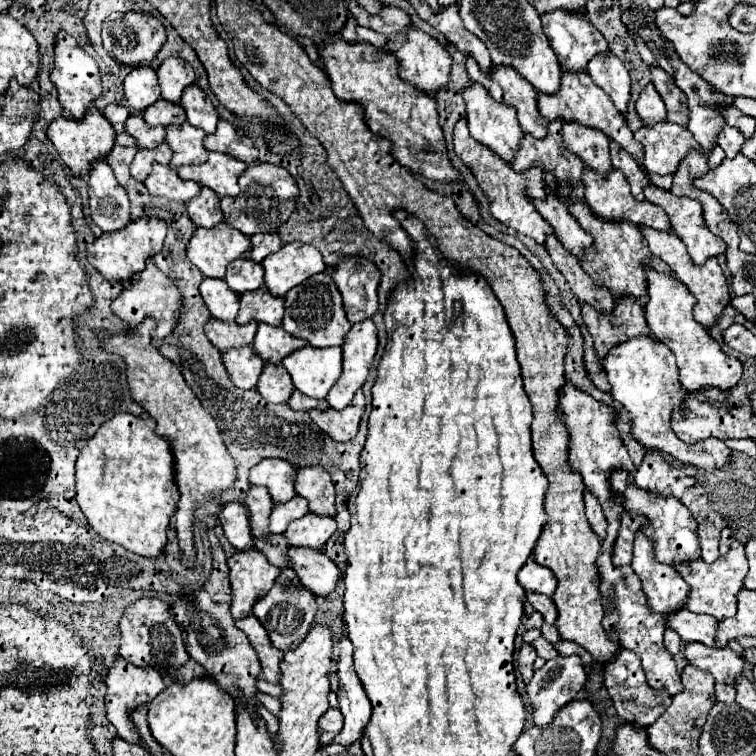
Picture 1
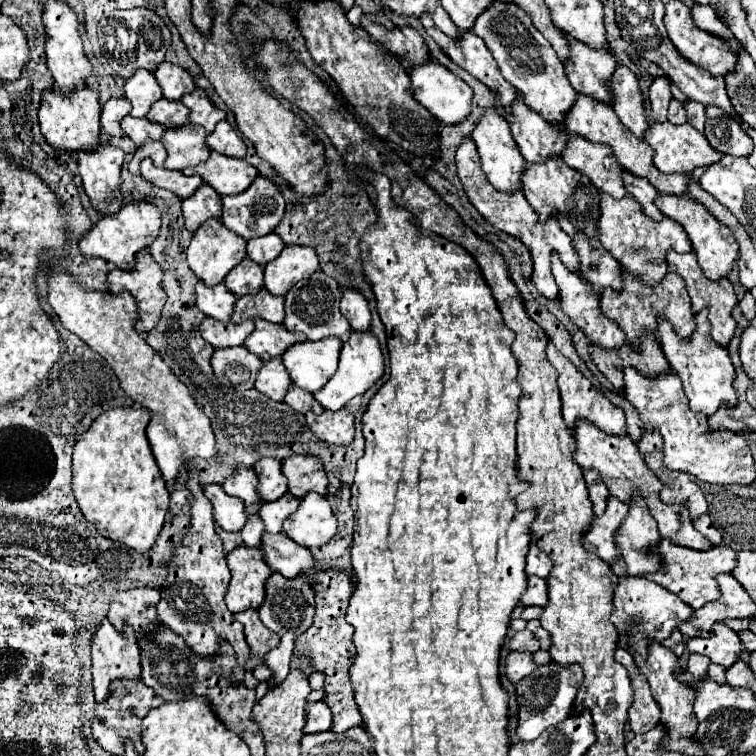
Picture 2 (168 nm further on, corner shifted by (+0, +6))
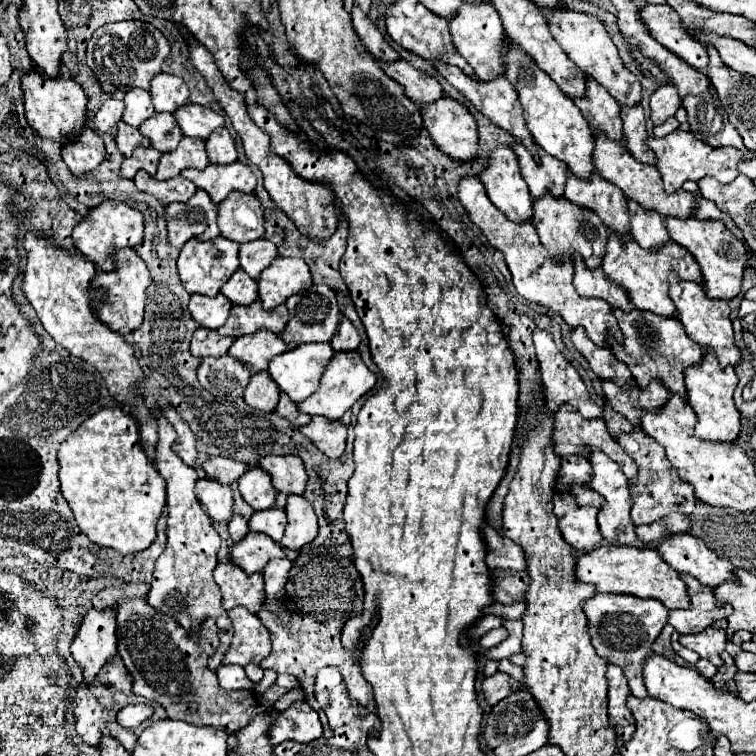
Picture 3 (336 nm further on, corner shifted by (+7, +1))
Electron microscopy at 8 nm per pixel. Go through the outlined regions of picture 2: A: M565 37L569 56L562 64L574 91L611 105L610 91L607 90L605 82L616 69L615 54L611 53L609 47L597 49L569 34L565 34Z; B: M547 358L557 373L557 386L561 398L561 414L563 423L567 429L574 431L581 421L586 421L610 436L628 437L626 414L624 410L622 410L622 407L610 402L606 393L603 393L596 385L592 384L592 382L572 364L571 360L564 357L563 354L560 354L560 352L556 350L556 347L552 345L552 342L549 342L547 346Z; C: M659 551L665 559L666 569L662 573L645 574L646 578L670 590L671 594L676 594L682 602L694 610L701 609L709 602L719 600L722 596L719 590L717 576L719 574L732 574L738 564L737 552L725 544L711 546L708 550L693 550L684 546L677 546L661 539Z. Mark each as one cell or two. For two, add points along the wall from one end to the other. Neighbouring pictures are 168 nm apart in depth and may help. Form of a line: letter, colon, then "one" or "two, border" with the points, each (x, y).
A: one
B: one
C: one

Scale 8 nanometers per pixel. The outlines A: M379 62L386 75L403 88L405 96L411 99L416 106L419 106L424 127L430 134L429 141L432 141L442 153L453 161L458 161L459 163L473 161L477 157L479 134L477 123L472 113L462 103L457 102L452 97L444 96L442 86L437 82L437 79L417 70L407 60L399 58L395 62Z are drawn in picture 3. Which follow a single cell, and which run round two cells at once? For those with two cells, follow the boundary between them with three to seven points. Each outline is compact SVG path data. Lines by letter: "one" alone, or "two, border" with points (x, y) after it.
A: two, border (444, 97), (432, 102), (420, 108)

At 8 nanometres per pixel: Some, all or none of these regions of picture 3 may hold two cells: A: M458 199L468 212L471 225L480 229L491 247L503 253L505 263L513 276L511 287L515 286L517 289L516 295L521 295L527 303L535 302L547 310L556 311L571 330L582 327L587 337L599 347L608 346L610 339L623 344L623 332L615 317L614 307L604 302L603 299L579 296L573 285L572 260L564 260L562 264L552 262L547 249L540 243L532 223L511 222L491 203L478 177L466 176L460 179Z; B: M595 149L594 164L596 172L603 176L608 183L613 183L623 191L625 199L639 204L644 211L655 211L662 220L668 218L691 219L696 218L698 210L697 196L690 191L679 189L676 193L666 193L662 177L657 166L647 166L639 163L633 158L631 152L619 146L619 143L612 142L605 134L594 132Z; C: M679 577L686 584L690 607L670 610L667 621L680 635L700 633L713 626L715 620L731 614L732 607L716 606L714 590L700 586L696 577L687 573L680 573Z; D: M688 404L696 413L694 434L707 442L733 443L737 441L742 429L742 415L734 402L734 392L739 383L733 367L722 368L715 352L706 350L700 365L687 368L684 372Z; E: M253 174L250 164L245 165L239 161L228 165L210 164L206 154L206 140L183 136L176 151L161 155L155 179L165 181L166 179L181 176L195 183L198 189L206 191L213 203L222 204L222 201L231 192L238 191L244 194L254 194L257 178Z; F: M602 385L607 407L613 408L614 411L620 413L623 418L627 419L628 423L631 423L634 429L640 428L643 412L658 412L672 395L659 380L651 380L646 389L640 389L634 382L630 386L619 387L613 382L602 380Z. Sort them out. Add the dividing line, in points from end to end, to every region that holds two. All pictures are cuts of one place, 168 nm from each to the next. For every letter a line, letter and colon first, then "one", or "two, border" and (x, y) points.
A: one
B: one
C: one
D: one
E: two, border (209, 164), (200, 169), (193, 167), (185, 168), (180, 175)
F: one

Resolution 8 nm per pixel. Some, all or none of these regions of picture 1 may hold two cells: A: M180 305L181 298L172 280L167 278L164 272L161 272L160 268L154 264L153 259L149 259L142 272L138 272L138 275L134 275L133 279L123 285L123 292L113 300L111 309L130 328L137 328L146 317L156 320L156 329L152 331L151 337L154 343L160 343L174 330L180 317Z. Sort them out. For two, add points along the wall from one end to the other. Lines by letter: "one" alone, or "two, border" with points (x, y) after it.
A: one

